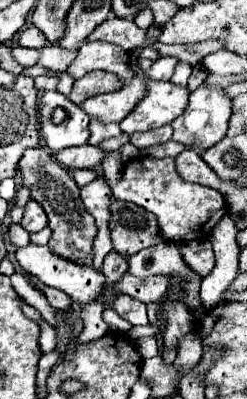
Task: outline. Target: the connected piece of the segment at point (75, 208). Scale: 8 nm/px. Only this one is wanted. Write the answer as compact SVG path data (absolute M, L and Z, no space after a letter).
M28 149L18 165L18 175L22 177L22 183L30 187L32 199L38 201L46 215L48 215L48 227L52 229L52 237L48 241L50 251L58 257L66 257L78 265L92 265L92 241L96 235L94 217L86 211L80 189L76 181L70 177L68 169L56 163L56 159L48 153L48 149Z

